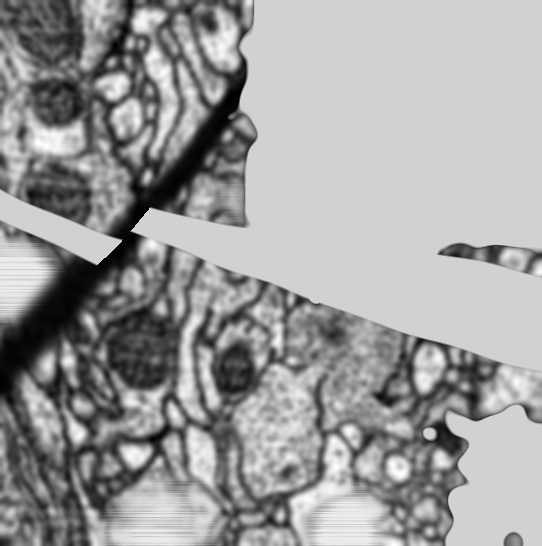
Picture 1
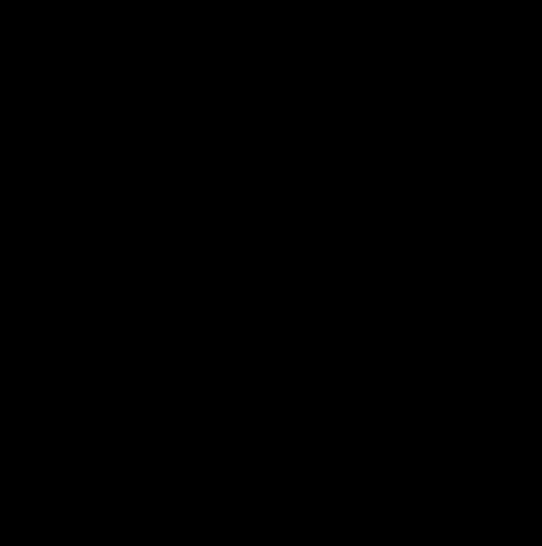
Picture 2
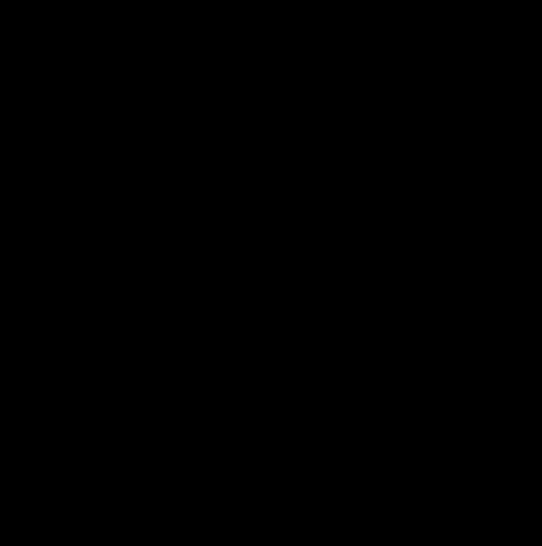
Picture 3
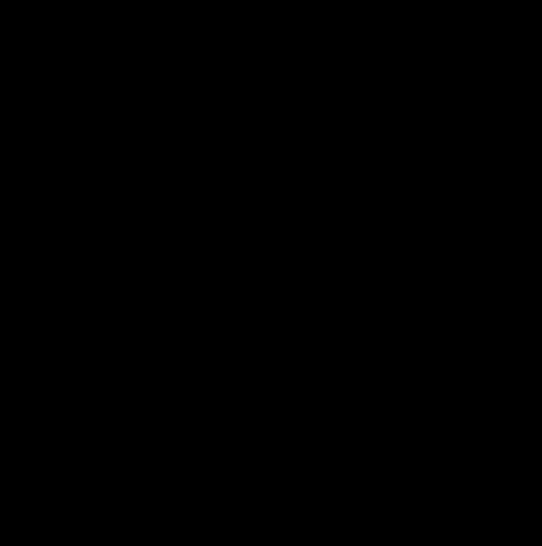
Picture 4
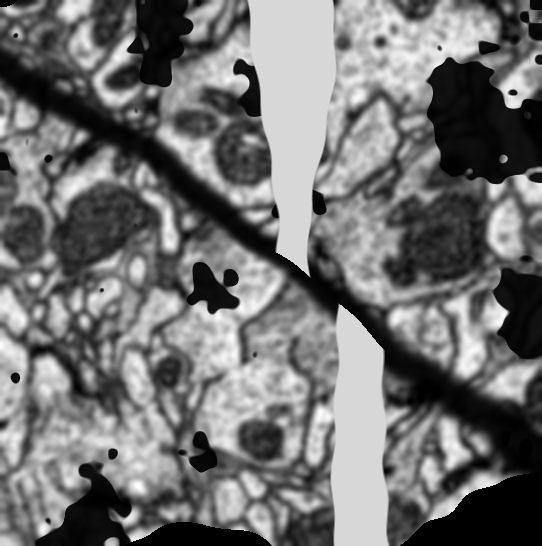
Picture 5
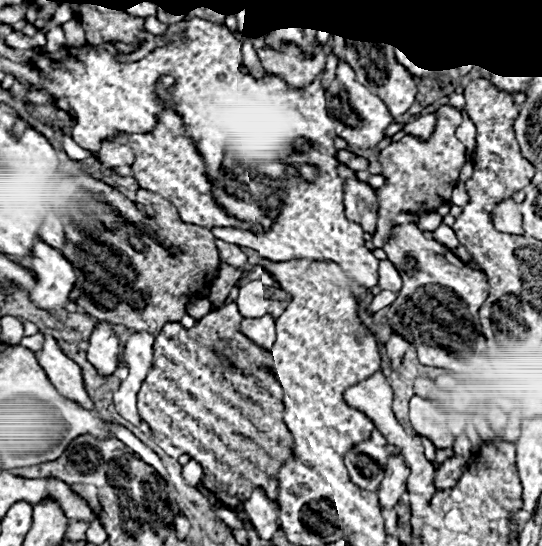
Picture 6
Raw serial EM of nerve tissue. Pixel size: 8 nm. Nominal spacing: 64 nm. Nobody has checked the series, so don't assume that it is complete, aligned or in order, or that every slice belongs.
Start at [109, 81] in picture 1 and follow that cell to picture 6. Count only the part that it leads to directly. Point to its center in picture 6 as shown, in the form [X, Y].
[506, 217]

